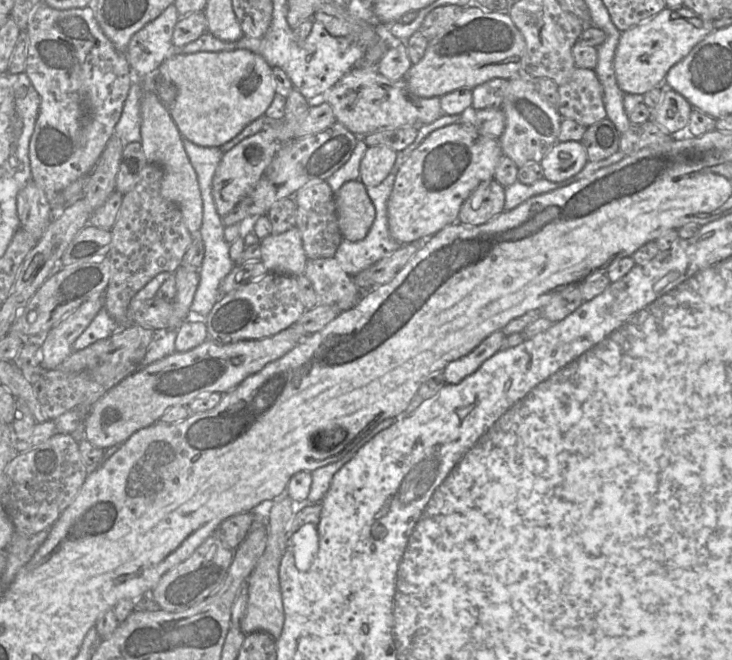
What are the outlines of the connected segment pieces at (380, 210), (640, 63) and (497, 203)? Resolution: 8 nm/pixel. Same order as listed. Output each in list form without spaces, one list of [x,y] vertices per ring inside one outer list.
[[[410,144],[405,150],[397,152],[397,157],[395,163],[389,173],[389,175],[377,186],[365,186],[366,193],[371,199],[375,208],[375,218],[367,233],[367,235],[359,241],[351,242],[346,239],[342,239],[336,252],[334,258],[336,259],[338,265],[341,269],[350,277],[356,275],[360,271],[368,268],[378,260],[391,254],[397,250],[401,245],[396,242],[389,233],[388,228],[388,217],[387,217],[387,200],[392,191],[392,187],[395,181],[396,174],[400,166],[407,160],[410,154],[416,149],[416,144]]]
[[[685,6],[677,9],[665,7],[645,22],[621,32],[613,59],[618,87],[625,94],[644,95],[662,84],[670,68],[715,30],[713,21]]]
[[[495,179],[479,186],[463,202],[458,222],[464,225],[481,225],[504,211],[505,188]]]

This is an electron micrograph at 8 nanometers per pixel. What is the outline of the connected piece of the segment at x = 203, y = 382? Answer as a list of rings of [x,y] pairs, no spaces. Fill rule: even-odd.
[[[291,326],[269,337],[254,340],[241,340],[230,344],[218,345],[207,339],[201,345],[187,352],[175,351],[146,367],[139,368],[110,388],[91,406],[84,421],[84,437],[91,444],[107,449],[120,445],[128,440],[136,431],[159,421],[161,416],[171,407],[188,406],[194,399],[206,394],[218,392],[225,394],[247,377],[259,372],[268,363],[279,359],[293,349],[304,337],[295,334]]]

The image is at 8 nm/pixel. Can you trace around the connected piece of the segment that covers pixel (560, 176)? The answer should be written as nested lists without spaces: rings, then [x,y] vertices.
[[[580,141],[557,142],[540,161],[543,176],[551,182],[562,182],[580,172],[588,162]]]

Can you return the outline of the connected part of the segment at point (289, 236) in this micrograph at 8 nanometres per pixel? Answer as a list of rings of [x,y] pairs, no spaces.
[[[293,226],[279,234],[269,234],[259,242],[260,260],[268,273],[298,277],[304,273],[307,256],[302,246],[299,230]]]

